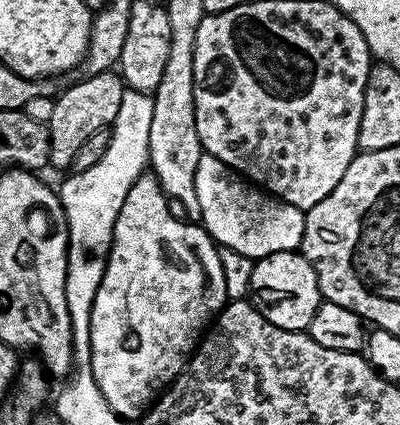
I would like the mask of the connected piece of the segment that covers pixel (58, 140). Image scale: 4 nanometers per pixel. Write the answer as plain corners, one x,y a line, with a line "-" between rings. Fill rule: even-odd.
112,70
96,76
83,76
76,84
69,85
64,92
62,89
54,97
53,118
49,118
46,122
49,130
49,158
52,169
70,169
73,158
77,158
77,150
82,144
92,134
97,134
97,130
110,129
117,118
117,110
121,110
121,98
124,91
122,75

